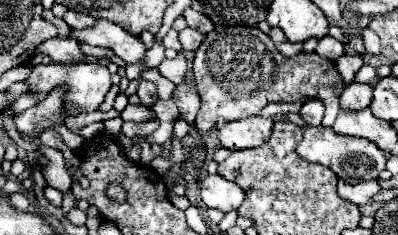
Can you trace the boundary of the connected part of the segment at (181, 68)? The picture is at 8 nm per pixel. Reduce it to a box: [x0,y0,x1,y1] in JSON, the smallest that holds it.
[157,53,187,86]

